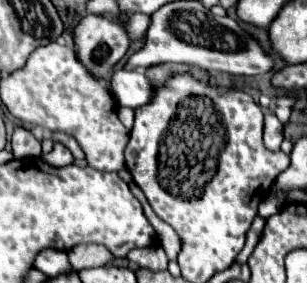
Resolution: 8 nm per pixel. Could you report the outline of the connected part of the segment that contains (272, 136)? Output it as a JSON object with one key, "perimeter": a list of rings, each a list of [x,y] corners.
{"perimeter":[[[268,113],[264,117],[264,145],[270,151],[280,151],[280,143],[284,139],[284,129],[282,123],[278,121],[276,115]]]}

